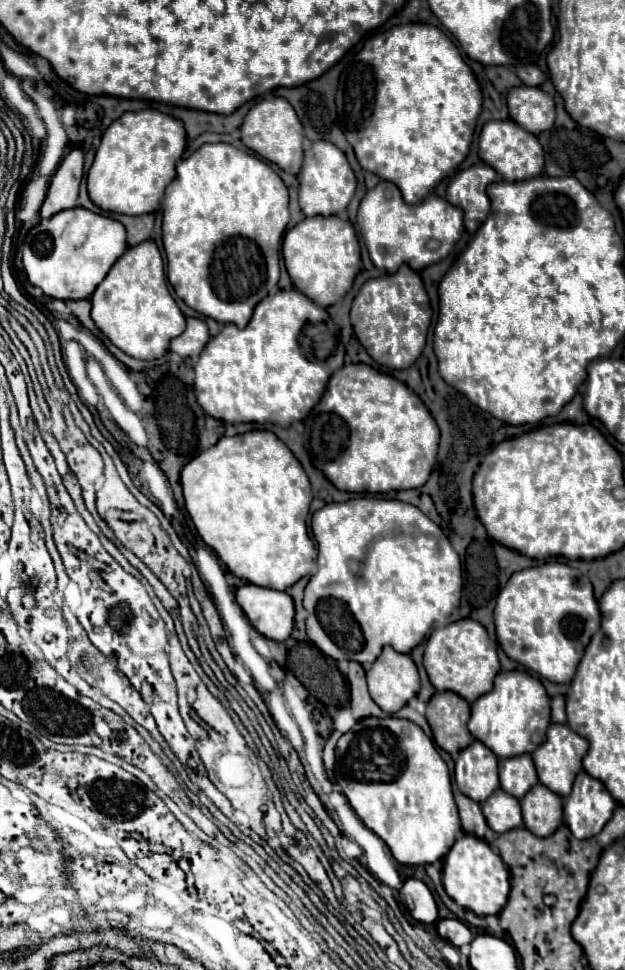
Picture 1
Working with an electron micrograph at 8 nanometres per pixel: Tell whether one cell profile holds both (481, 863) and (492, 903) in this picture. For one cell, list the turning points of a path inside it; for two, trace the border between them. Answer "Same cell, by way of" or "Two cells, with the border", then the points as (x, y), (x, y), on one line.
Same cell, by way of (484, 886)

